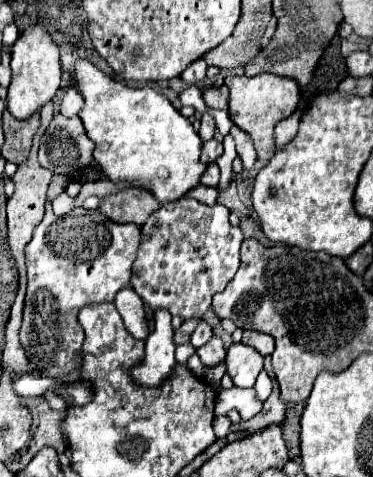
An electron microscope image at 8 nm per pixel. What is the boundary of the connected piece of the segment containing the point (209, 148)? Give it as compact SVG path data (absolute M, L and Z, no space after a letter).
M212 138L212 140L208 140L208 142L202 144L202 156L200 156L200 160L204 164L216 162L218 156L222 156L222 142L218 142L218 140Z

